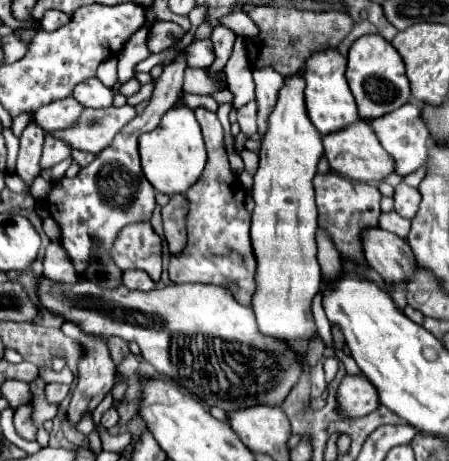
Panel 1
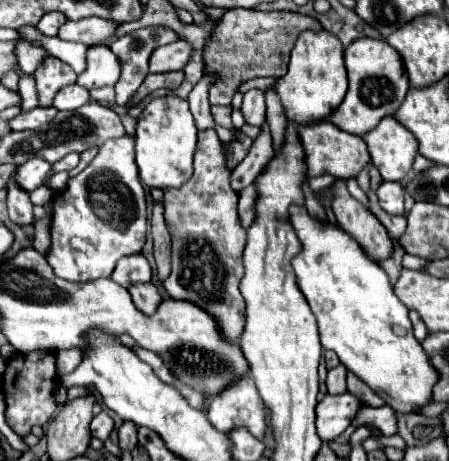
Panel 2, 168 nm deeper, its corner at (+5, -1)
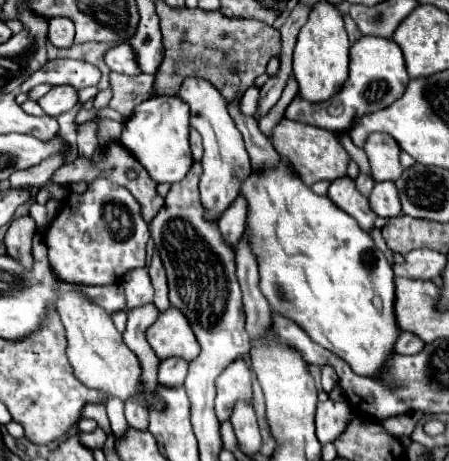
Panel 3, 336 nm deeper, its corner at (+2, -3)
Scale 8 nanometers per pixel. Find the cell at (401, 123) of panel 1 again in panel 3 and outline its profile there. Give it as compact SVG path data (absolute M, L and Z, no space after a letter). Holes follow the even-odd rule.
M385 133L369 135L363 151L369 157L371 177L375 181L395 181L403 173L403 167L399 163L401 149L389 135Z

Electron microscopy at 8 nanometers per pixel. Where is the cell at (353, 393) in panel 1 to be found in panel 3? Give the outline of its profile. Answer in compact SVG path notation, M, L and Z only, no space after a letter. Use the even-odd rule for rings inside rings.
M331 401L317 405L315 411L315 427L317 427L317 439L321 445L335 441L339 437L339 431L347 427L347 419L353 417L353 411L347 401Z

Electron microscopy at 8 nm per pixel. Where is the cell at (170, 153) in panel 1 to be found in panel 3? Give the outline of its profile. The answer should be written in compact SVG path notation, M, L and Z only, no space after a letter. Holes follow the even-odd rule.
M155 97L147 103L139 103L133 115L123 123L121 143L133 153L133 157L147 169L157 183L177 183L187 175L193 165L189 149L189 107L177 97Z

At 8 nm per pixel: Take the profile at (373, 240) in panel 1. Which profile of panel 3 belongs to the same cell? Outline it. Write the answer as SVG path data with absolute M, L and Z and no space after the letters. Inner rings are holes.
M339 177L331 181L327 195L339 209L349 213L363 231L373 229L373 221L377 215L373 215L367 199L357 191L355 181L351 177Z

